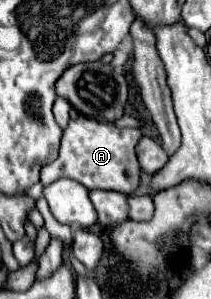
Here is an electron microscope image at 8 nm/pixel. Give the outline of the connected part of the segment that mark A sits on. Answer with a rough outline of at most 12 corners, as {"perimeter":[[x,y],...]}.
{"perimeter":[[79,116],[63,130],[45,186],[87,190],[139,186],[139,128]]}

